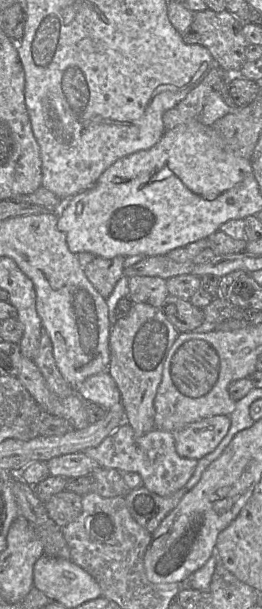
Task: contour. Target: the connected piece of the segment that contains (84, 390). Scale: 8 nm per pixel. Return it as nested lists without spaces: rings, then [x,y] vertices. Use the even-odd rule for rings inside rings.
[[[107,370],[88,377],[75,390],[83,401],[94,402],[106,410],[121,405],[119,389]]]

